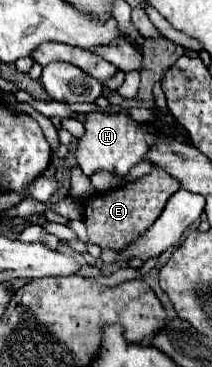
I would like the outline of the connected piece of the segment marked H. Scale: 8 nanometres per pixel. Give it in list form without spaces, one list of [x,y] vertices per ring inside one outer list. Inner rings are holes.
[[[93,110],[85,114],[85,134],[77,140],[75,146],[75,160],[85,176],[91,176],[95,170],[109,170],[119,176],[125,176],[135,164],[139,164],[149,150],[145,142],[145,134],[141,126],[127,116],[125,110],[121,112],[105,112]]]

